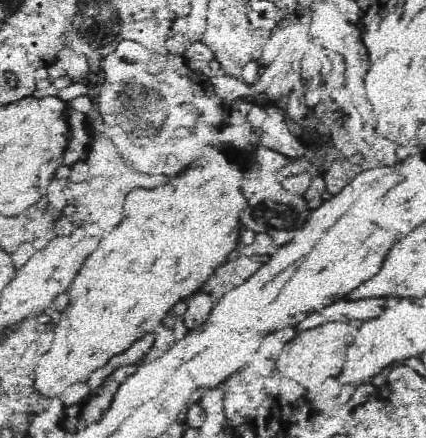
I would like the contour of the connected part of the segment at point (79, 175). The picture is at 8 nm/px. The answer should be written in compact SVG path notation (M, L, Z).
M79 159L77 163L73 163L73 165L71 165L71 175L69 175L69 179L71 179L71 181L81 183L81 181L85 181L85 179L87 179L87 171L89 171L87 163Z

